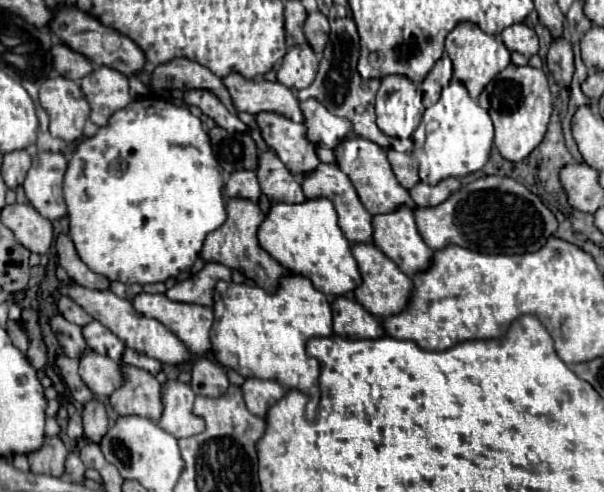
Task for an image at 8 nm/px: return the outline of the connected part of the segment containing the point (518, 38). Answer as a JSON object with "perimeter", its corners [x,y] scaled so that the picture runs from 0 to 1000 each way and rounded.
{"perimeter":[[[868,47],[838,55],[831,67],[831,87],[841,96],[841,104],[858,104],[871,116],[881,116],[891,108],[891,71],[884,67],[884,59],[877,59]]]}

